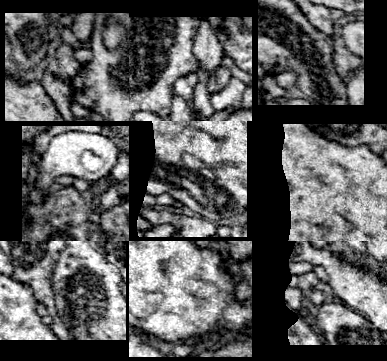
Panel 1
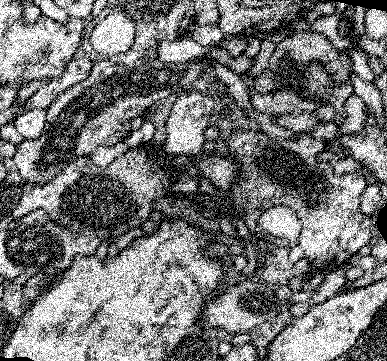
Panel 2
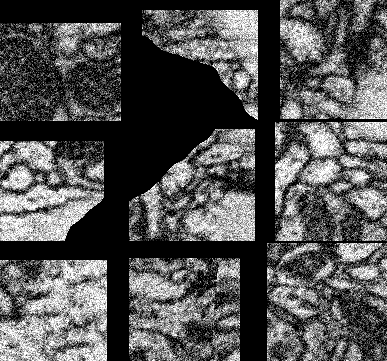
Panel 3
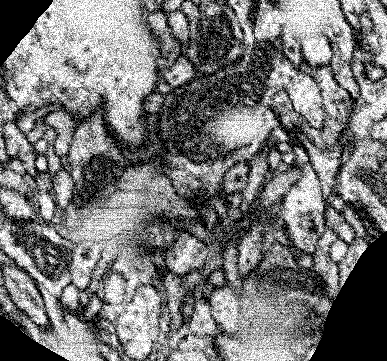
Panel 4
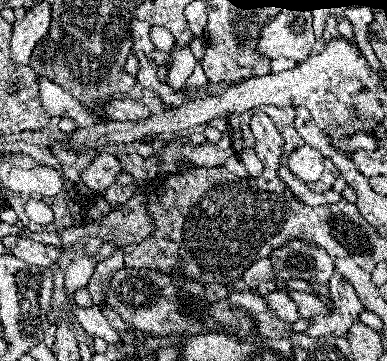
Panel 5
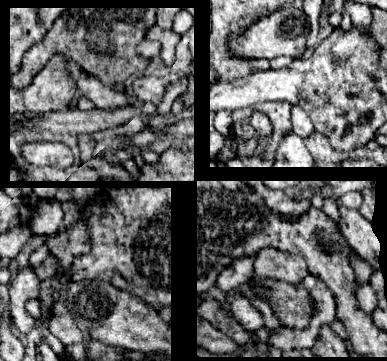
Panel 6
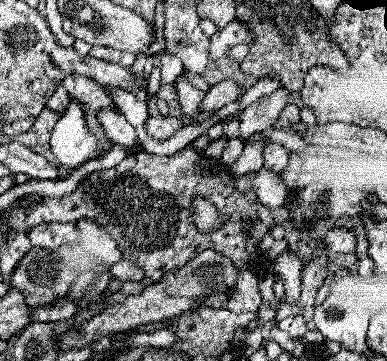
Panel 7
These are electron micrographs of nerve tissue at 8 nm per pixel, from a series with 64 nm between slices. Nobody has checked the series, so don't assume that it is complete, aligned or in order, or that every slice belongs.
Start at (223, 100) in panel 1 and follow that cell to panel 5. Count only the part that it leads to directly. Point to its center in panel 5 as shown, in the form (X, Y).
(57, 102)

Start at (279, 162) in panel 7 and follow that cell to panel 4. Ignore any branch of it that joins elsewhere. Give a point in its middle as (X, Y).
(187, 253)

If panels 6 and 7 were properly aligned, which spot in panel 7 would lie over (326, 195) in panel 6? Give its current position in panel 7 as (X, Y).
(16, 162)

